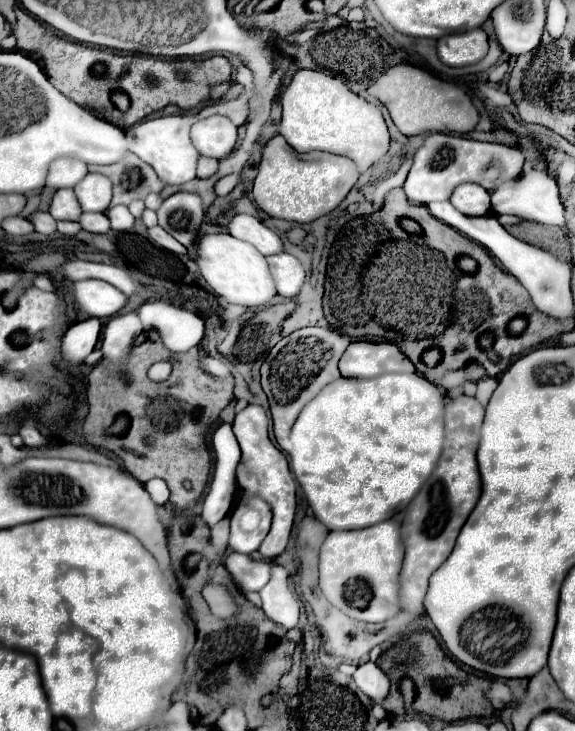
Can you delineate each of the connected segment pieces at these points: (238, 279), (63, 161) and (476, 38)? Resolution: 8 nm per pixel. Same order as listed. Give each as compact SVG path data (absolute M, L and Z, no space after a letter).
M204 234L198 240L198 268L210 288L222 296L226 302L234 304L240 300L240 306L264 306L276 296L274 280L270 276L266 258L252 246L230 234Z
M58 158L50 164L50 172L46 178L46 186L58 188L74 188L88 174L86 164L76 158Z
M482 28L438 40L438 58L446 66L468 66L480 62L488 52L488 36Z

